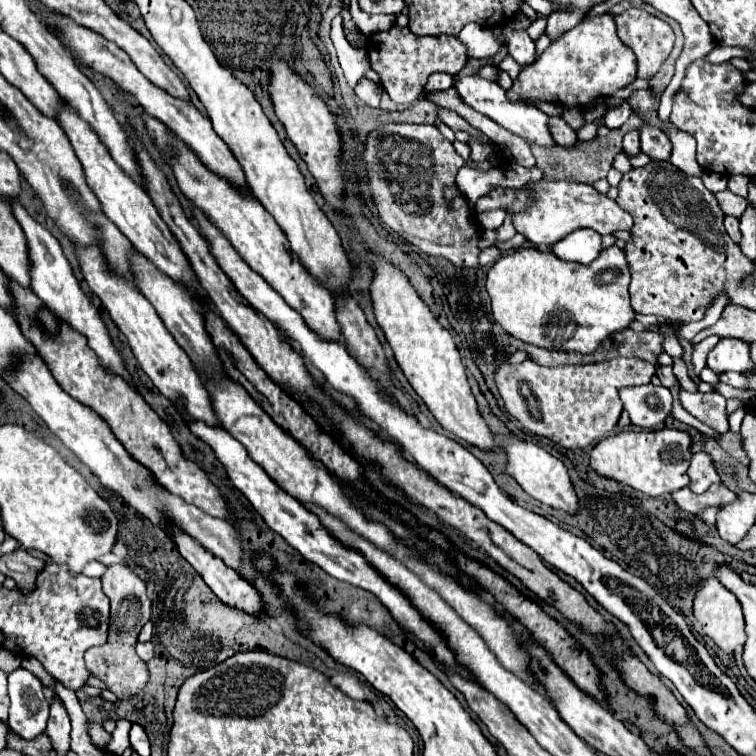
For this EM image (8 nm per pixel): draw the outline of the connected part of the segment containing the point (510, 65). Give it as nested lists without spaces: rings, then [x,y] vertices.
[[[507,54],[507,57],[498,65],[498,68],[507,72],[513,80],[518,77],[522,70],[521,66],[509,54]]]

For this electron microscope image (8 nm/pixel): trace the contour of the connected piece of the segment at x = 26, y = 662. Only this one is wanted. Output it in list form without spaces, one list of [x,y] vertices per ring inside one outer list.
[[[23,658],[21,667],[38,676],[38,678],[40,678],[40,680],[42,680],[42,682],[44,682],[44,684],[46,684],[50,690],[52,690],[52,684],[54,684],[56,680],[54,680],[54,678],[52,678],[52,676],[50,676],[46,670],[44,670],[44,667],[38,660],[35,658]]]

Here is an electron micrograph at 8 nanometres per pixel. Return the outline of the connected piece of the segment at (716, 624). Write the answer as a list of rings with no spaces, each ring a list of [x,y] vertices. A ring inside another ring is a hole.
[[[716,578],[706,580],[704,586],[698,590],[696,600],[694,600],[694,616],[700,622],[702,632],[708,634],[722,652],[734,654],[738,648],[743,648],[744,651],[746,632],[742,606],[740,606],[738,598],[728,588],[724,588]]]

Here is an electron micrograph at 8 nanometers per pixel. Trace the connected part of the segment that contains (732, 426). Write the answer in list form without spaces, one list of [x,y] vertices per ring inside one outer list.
[[[742,404],[742,406],[738,406],[738,408],[730,414],[730,418],[728,418],[729,430],[732,430],[732,432],[738,432],[738,430],[740,430],[740,422],[742,422],[742,418],[744,418],[744,412],[746,412],[746,406]]]

